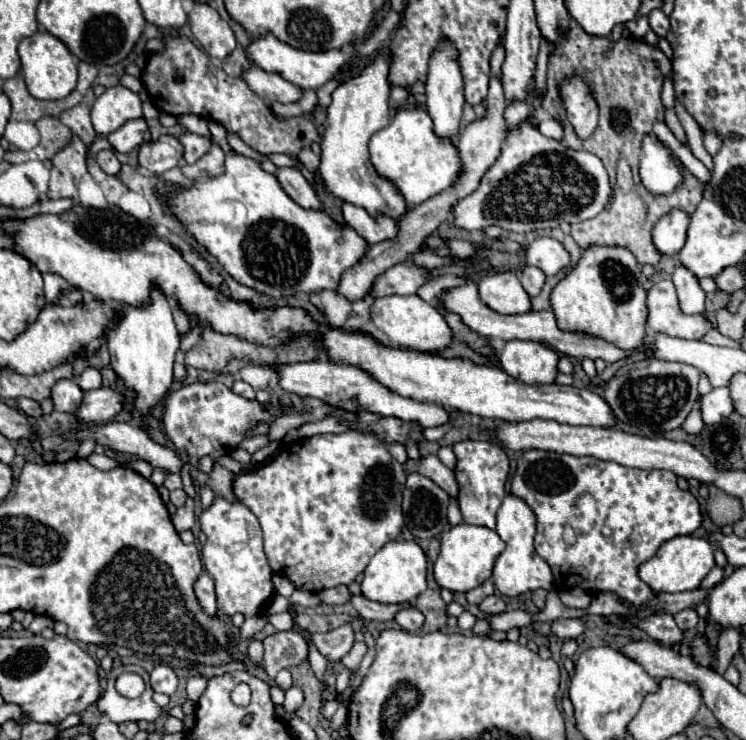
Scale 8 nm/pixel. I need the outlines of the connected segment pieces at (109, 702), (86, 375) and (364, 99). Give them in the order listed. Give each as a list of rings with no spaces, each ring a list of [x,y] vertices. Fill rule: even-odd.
[[[118,666],[110,672],[110,678],[108,678],[108,686],[106,686],[106,692],[102,694],[102,698],[96,702],[100,712],[106,714],[112,722],[120,724],[120,722],[138,722],[138,720],[146,720],[146,722],[156,722],[162,714],[162,708],[152,700],[152,694],[154,690],[150,688],[150,676],[148,672],[142,668],[142,666]],[[124,672],[136,672],[144,678],[146,682],[146,690],[140,698],[136,700],[130,700],[130,698],[124,698],[116,692],[114,688],[114,682],[120,674]]]
[[[86,368],[86,370],[82,372],[82,376],[78,378],[78,386],[80,386],[84,392],[98,388],[100,382],[102,382],[102,378],[100,378],[100,372],[98,372],[96,368]]]
[[[382,52],[370,66],[366,66],[366,70],[334,90],[332,104],[328,106],[328,126],[320,144],[322,158],[318,176],[324,182],[326,190],[334,196],[364,208],[372,218],[388,216],[398,224],[410,208],[396,184],[376,172],[368,154],[368,140],[372,138],[372,134],[382,130],[390,122],[388,68],[388,52]]]

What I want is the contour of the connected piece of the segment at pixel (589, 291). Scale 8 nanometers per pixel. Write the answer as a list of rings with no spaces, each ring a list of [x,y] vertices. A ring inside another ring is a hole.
[[[594,244],[582,250],[578,264],[554,286],[550,304],[560,328],[582,328],[582,332],[614,340],[622,348],[638,348],[646,330],[646,290],[642,284],[642,266],[630,250]]]

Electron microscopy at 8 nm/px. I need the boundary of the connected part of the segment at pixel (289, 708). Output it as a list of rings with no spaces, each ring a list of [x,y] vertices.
[[[292,686],[292,688],[286,692],[286,698],[284,698],[282,708],[284,708],[286,712],[294,712],[294,710],[302,704],[302,700],[304,700],[302,690],[298,690],[298,688],[294,688],[294,686]]]

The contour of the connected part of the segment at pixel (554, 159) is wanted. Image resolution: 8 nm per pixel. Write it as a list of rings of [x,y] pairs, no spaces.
[[[522,122],[520,128],[508,132],[500,158],[486,172],[476,192],[466,196],[454,206],[454,226],[464,230],[484,230],[488,226],[500,226],[510,232],[540,232],[552,230],[560,224],[576,224],[600,214],[610,202],[612,188],[608,182],[602,160],[590,152],[578,152],[562,146],[558,140],[546,138],[530,122]]]

